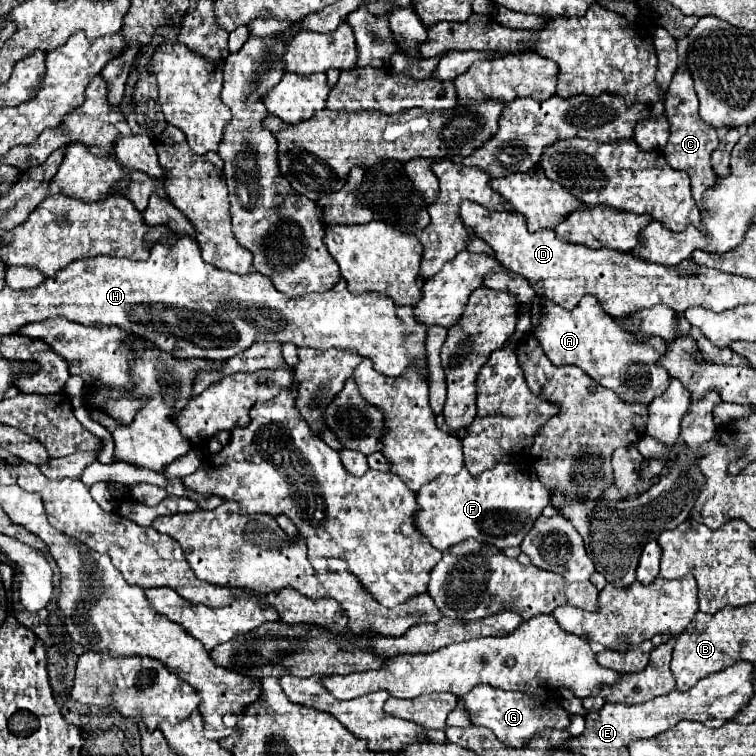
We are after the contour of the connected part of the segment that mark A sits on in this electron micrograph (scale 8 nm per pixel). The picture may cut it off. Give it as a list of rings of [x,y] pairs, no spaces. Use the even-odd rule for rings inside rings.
[[[586,294],[572,312],[546,298],[534,296],[534,302],[530,302],[530,318],[532,334],[540,340],[554,366],[574,364],[582,368],[592,380],[600,382],[600,386],[614,390],[624,402],[650,404],[668,384],[668,372],[658,366],[666,342],[660,336],[652,336],[650,342],[642,344],[634,342],[630,332],[622,330],[602,308],[598,308],[598,300],[590,294]]]

